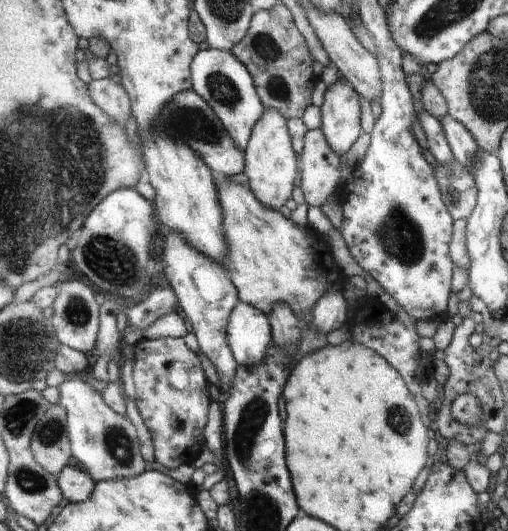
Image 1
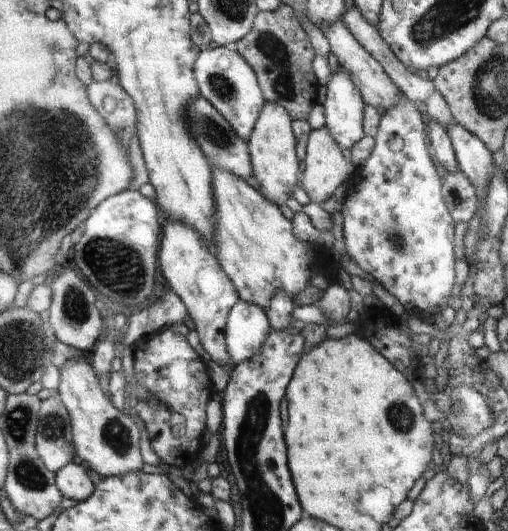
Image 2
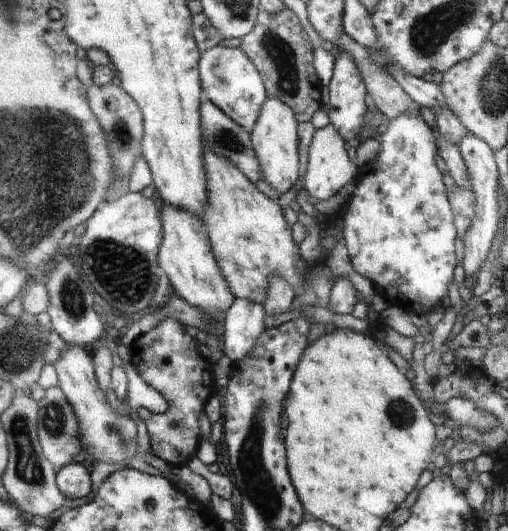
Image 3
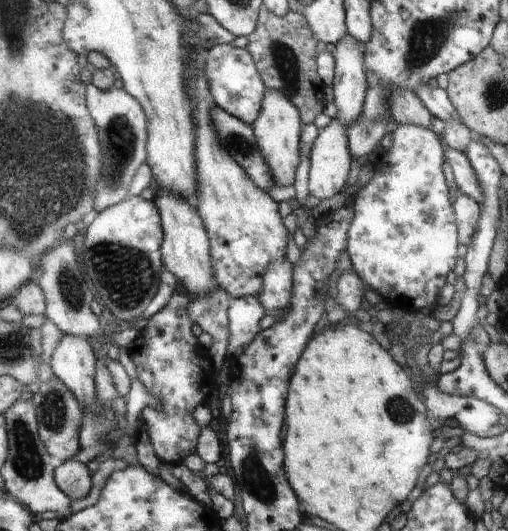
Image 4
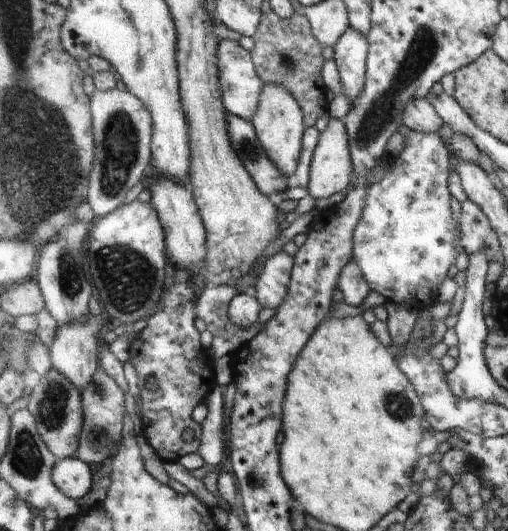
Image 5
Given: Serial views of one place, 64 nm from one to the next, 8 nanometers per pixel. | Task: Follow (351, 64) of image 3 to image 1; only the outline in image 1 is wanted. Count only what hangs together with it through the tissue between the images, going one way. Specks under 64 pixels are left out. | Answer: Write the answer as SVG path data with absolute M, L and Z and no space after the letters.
M336 81L327 88L321 106L322 129L330 148L341 156L362 134L360 100L350 84Z

